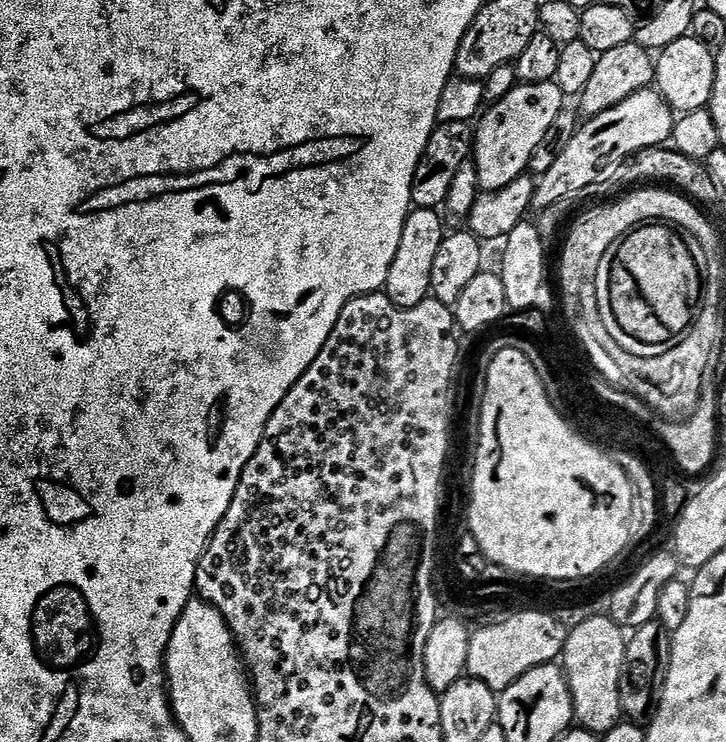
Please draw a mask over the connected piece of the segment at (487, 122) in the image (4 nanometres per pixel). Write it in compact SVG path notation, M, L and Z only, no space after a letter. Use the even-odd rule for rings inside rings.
M555 82L521 84L501 100L493 100L483 109L474 128L471 159L478 170L478 182L485 193L498 193L529 171L534 150L554 118L565 111L566 93Z

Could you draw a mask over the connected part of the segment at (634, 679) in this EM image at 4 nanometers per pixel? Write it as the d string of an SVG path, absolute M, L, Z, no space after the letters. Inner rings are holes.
M653 622L635 629L627 637L626 643L628 649L620 679L620 707L631 723L647 726L658 714L658 706L662 702L662 690L666 686L672 657L672 633L664 624Z

